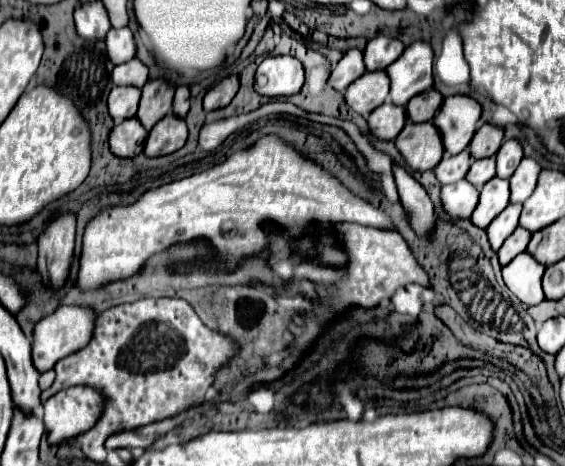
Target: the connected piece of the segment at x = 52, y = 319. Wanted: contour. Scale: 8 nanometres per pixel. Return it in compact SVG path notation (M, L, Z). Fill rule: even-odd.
M61 306L51 316L45 316L33 330L33 364L39 372L51 370L53 364L81 348L89 342L95 328L95 310L83 306Z

